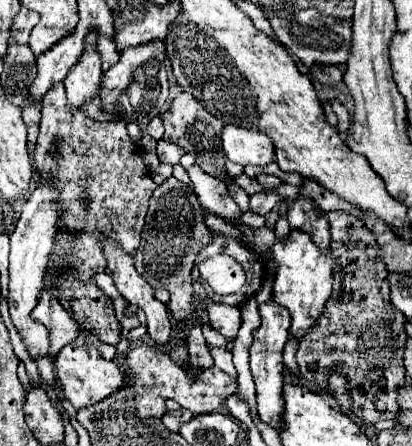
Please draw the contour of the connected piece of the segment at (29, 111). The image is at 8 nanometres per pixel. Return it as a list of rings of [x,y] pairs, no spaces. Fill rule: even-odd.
[[[34,102],[32,104],[26,104],[22,108],[22,118],[24,118],[24,124],[28,126],[28,142],[34,144],[36,138],[38,138],[38,122],[40,122],[40,102]]]

